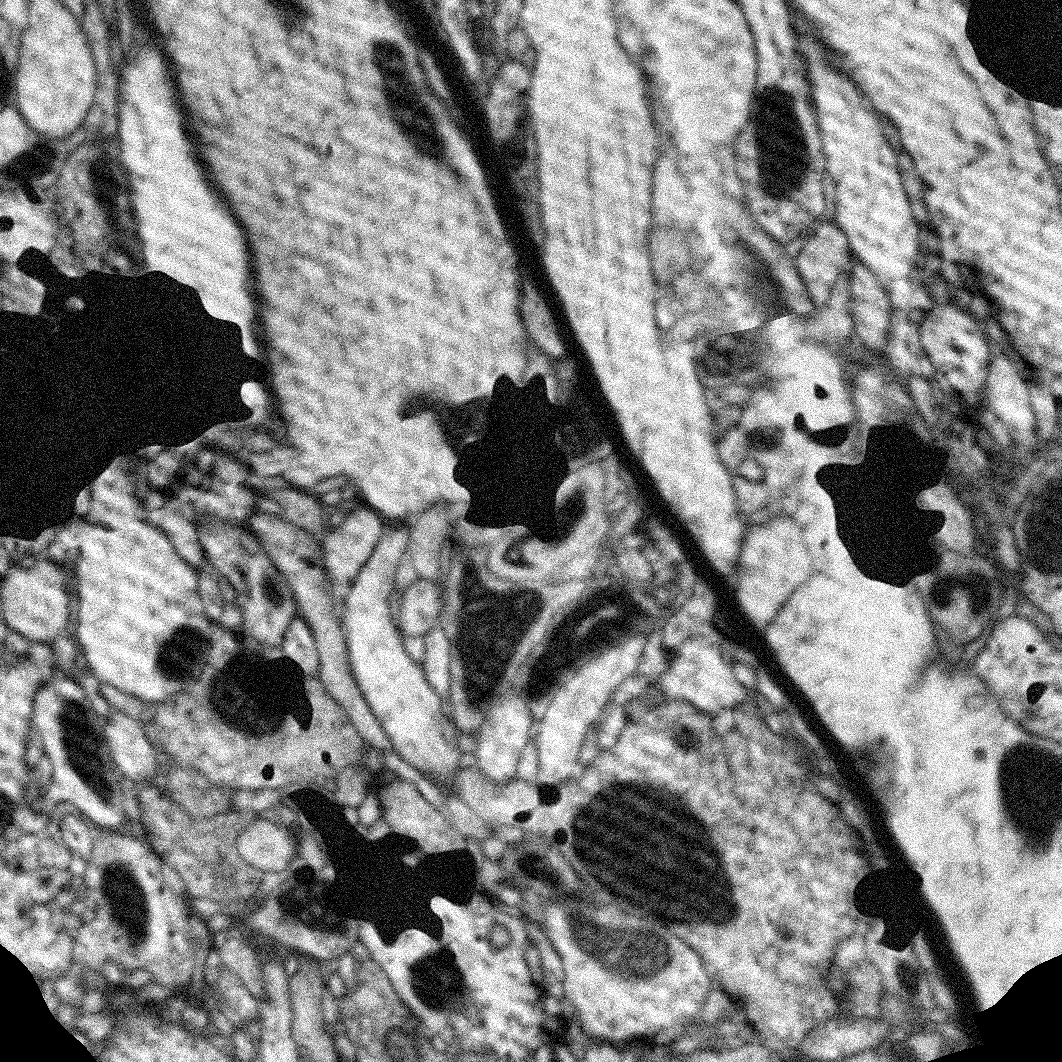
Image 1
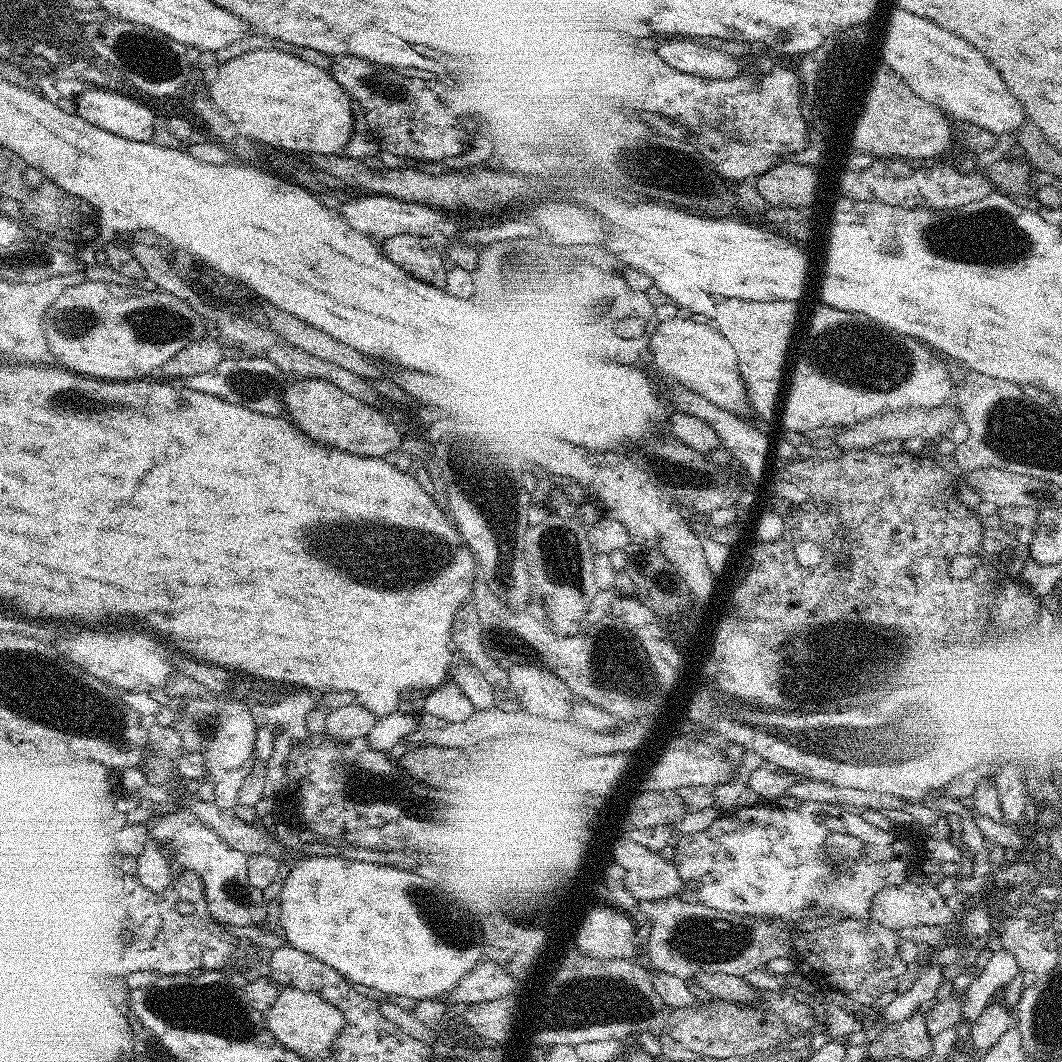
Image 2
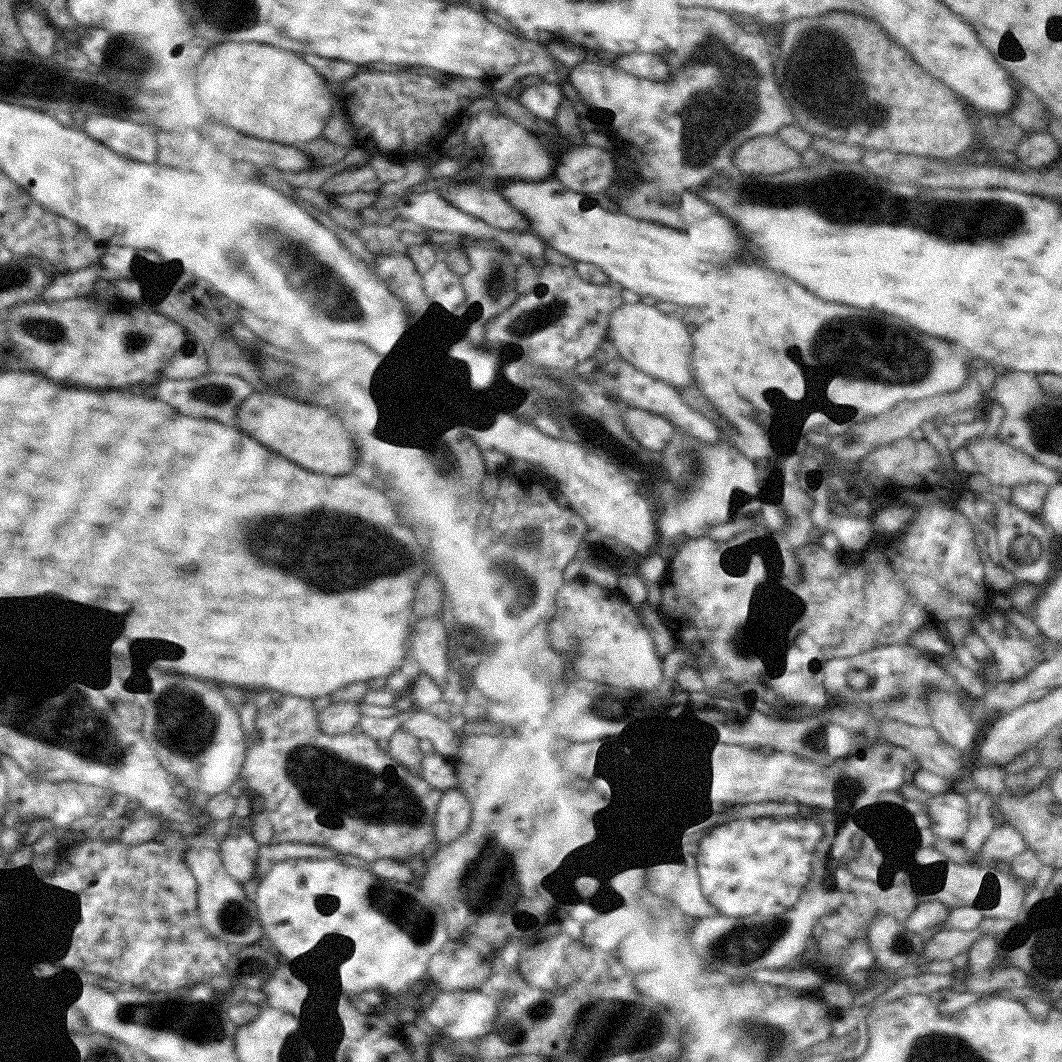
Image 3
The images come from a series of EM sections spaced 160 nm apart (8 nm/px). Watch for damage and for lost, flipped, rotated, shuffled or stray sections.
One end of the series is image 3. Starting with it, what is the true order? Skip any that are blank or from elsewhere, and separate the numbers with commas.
3, 2, 1

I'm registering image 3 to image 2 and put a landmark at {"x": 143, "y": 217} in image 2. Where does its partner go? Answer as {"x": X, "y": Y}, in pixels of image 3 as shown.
{"x": 135, "y": 231}

